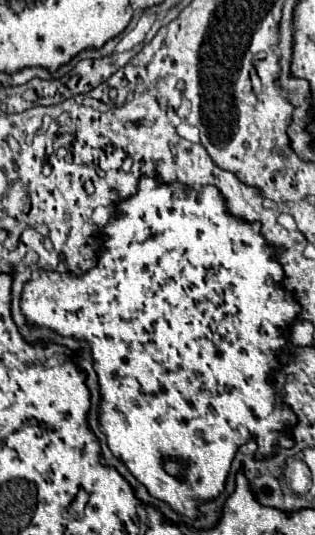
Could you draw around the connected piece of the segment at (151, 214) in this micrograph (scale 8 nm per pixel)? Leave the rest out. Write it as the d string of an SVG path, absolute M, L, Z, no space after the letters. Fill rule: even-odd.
M141 177L139 179L139 191L135 197L121 201L115 211L111 211L109 223L103 227L103 233L109 235L109 239L105 241L105 251L99 253L99 265L95 269L91 269L89 273L85 273L83 277L77 277L73 273L45 273L39 271L39 277L29 281L23 289L21 295L21 309L27 317L29 323L33 325L41 325L47 327L51 331L57 331L61 335L69 335L69 337L77 337L77 339L87 339L91 343L91 351L93 351L93 359L95 359L95 371L99 375L99 385L101 385L101 407L99 407L99 425L101 431L107 435L107 443L109 449L113 451L113 455L117 455L119 459L123 459L123 463L129 467L129 471L149 489L149 493L165 503L169 503L177 513L187 515L191 519L197 517L197 505L217 497L223 491L227 473L231 469L231 461L235 457L235 451L241 443L245 443L251 435L255 435L257 439L257 457L263 459L265 455L269 455L273 451L275 445L281 447L291 447L293 441L287 433L283 433L285 425L295 425L297 419L293 415L293 411L283 405L281 409L277 409L273 405L275 399L275 391L273 387L265 381L267 373L279 367L279 361L275 357L277 351L285 351L289 347L289 323L297 319L299 313L299 305L293 299L291 293L285 293L279 283L283 279L283 271L281 265L273 259L273 249L267 247L265 239L259 233L259 223L243 223L235 217L229 215L219 189L213 185L201 187L201 189L185 189L181 185L159 185L157 179L153 177ZM171 191L181 191L183 197L181 199L171 199ZM267 275L271 275L275 279L273 287L265 285ZM163 455L173 455L173 457L183 457L187 459L187 473L185 473L185 481L179 481L171 475L167 475L161 469L161 457Z

